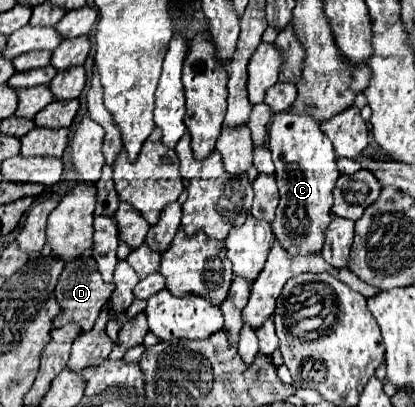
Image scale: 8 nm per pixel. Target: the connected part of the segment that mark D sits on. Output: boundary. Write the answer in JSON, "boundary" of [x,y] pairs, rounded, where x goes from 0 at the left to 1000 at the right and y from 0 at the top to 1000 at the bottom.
{"boundary":[[[207,629],[198,644],[169,644],[169,654],[154,654],[154,663],[145,673],[145,688],[130,708],[135,742],[145,747],[140,781],[149,781],[154,796],[169,796],[169,791],[193,796],[198,816],[222,811],[227,791],[241,771],[246,742],[260,742],[260,732],[270,722],[270,708],[275,708],[275,698],[255,703],[255,693],[246,693],[246,678],[236,673],[236,663],[227,663],[227,634]]]}

